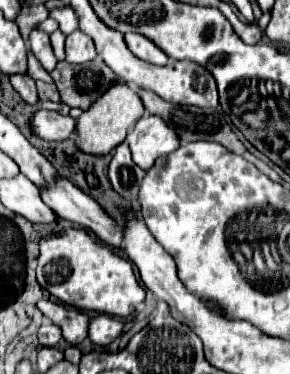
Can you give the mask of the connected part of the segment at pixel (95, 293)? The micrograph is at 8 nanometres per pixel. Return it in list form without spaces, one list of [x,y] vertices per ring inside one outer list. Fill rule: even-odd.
[[[69,228],[61,236],[41,238],[39,250],[41,250],[41,254],[39,254],[39,266],[37,266],[37,280],[39,280],[41,288],[49,290],[55,298],[59,298],[65,304],[71,304],[71,306],[81,308],[81,310],[95,310],[95,312],[103,312],[103,314],[125,318],[125,316],[129,316],[135,310],[135,306],[139,302],[145,300],[145,290],[137,284],[137,278],[135,278],[131,262],[121,258],[119,254],[115,254],[113,248],[109,248],[107,244],[97,242],[83,228]]]

